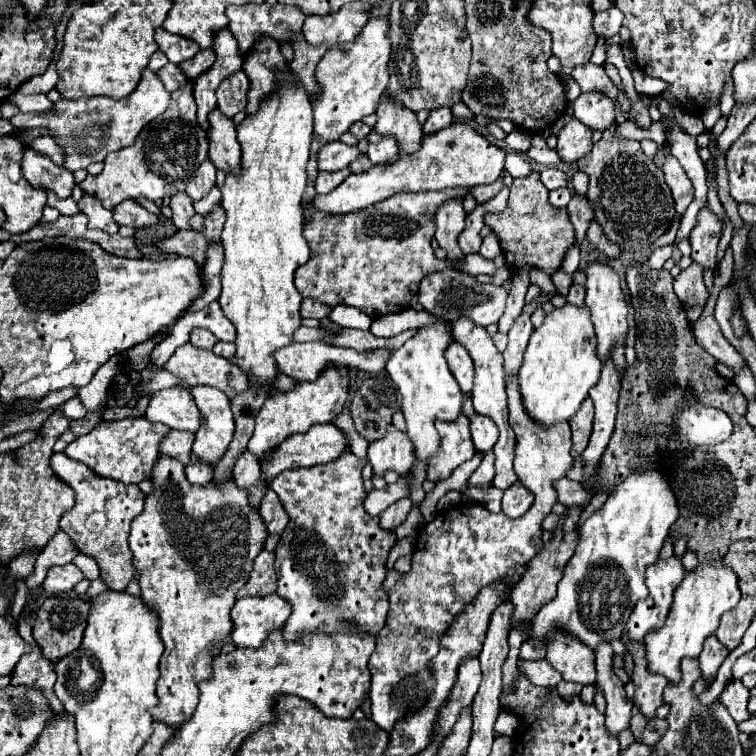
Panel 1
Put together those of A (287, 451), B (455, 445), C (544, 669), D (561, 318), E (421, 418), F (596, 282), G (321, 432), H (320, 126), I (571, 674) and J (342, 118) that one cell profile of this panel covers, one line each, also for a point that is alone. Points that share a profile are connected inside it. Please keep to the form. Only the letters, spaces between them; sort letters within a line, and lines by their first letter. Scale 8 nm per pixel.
A G
B
C
D
E
F
H J
I

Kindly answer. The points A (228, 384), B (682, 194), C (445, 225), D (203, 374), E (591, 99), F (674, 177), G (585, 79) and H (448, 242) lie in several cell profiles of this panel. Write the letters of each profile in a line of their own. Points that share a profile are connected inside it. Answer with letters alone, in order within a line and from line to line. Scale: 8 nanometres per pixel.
A D
B F
C H
E
G

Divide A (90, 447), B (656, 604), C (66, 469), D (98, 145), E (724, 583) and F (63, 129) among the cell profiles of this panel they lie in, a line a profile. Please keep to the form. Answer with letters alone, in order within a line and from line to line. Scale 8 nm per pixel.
A
B
C
D F
E

